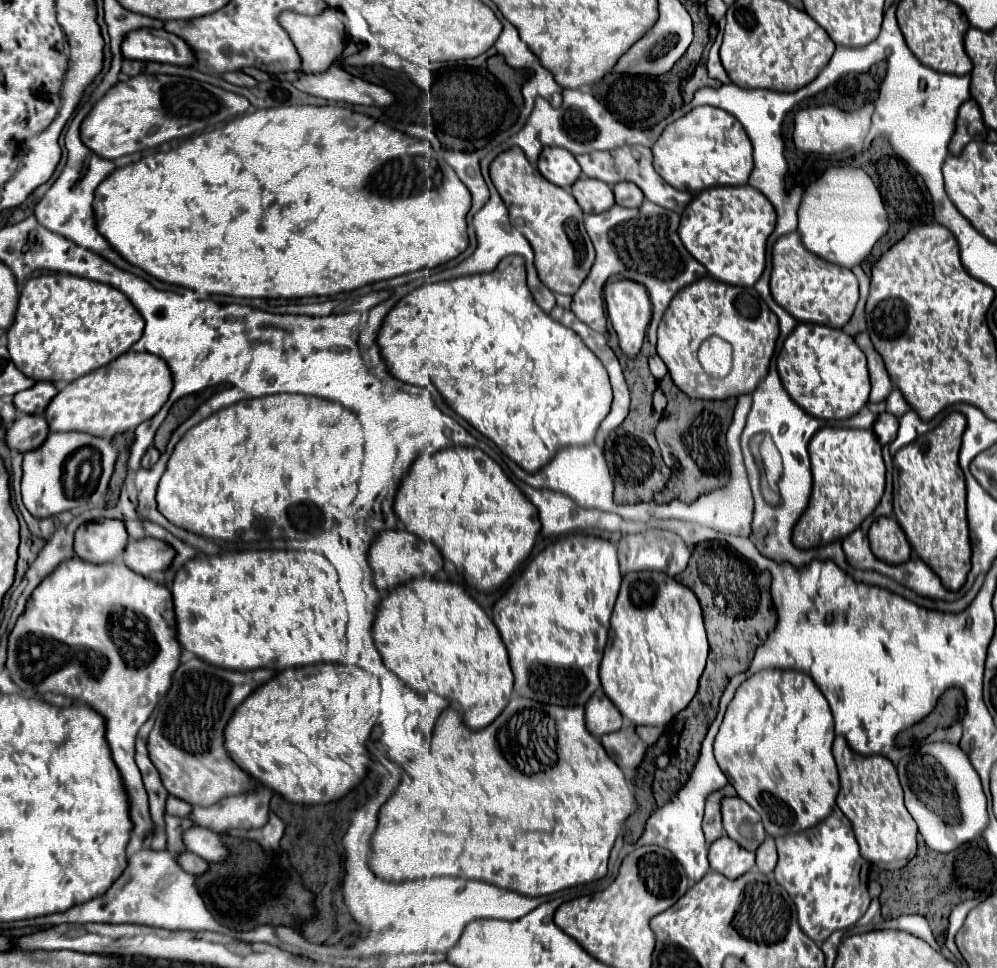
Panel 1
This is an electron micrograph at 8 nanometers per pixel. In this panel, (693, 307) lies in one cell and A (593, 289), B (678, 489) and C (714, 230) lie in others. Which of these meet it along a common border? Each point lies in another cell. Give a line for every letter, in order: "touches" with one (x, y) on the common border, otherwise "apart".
A: touches (675, 295)
B: touches (695, 397)
C: touches (727, 283)

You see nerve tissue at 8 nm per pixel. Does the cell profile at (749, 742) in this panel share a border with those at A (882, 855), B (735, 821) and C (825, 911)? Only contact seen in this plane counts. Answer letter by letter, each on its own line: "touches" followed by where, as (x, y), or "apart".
A: touches (836, 769)
B: touches (755, 812)
C: touches (809, 827)

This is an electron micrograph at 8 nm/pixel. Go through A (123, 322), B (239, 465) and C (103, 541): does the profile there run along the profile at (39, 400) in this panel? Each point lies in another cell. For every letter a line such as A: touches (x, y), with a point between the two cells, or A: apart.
A: touches (46, 380)
B: apart
C: apart

